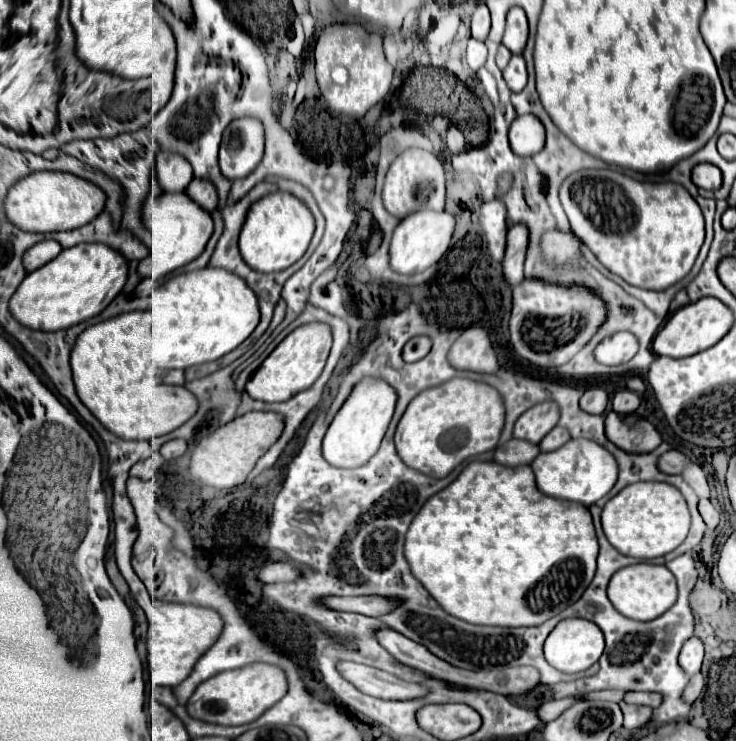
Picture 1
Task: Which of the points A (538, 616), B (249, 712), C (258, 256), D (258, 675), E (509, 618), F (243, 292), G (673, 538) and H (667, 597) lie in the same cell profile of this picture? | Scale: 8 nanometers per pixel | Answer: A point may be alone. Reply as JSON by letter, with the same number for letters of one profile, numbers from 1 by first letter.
{"A":1,"B":2,"C":3,"D":2,"E":1,"F":4,"G":5,"H":6}

